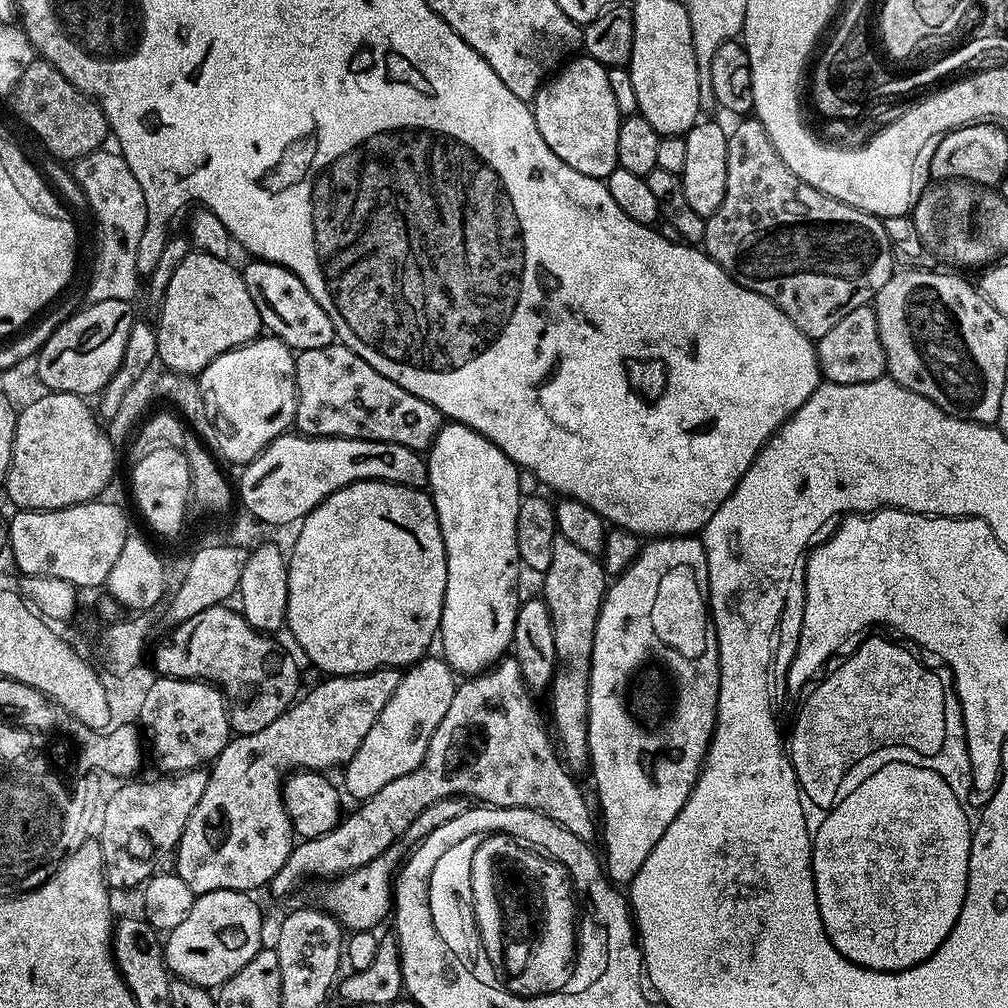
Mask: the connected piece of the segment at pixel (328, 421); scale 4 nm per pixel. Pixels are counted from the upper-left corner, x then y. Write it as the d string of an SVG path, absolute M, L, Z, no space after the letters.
M333 342L318 350L296 352L295 427L305 436L345 436L355 440L394 442L427 450L438 434L442 417L430 402L402 390L378 374L354 350Z

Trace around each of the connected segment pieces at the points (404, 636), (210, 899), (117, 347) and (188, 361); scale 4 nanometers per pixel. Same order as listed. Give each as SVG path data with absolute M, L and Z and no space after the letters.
M359 480L360 488L354 487L353 484L348 484L346 487L339 488L334 494L330 494L325 500L313 510L311 514L299 521L298 529L300 533L296 536L296 541L292 544L292 553L287 553L286 559L288 562L288 601L286 602L286 612L284 619L286 621L286 632L296 639L296 644L302 651L308 655L308 660L316 668L321 668L324 674L328 676L361 676L363 672L377 672L379 668L395 668L397 670L407 669L409 666L425 659L428 647L433 647L434 641L437 639L440 631L440 619L442 618L442 610L444 609L444 595L446 594L446 578L448 571L446 570L446 550L444 549L444 539L442 538L442 530L438 526L438 514L436 507L432 505L432 497L427 491L419 488L407 488L401 484L390 484L387 480Z
M234 890L199 893L186 918L169 931L163 941L164 962L169 973L207 990L219 989L231 976L238 974L262 947L264 920L252 899L249 893Z
M102 301L89 303L81 312L73 311L63 324L60 324L39 348L36 361L36 379L48 392L69 392L85 398L95 397L103 392L110 378L120 368L126 350L128 335L134 323L133 305L126 301Z
M199 250L189 251L179 264L166 286L166 294L159 301L160 324L155 325L156 354L164 368L179 374L199 374L218 354L248 344L261 335L262 325L258 306L246 290L246 282L239 271L231 268L227 259L220 259Z

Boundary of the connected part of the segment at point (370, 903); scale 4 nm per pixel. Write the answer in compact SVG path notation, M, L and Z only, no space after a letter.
M425 815L414 818L414 822L404 831L403 841L396 841L378 858L368 862L366 866L358 867L352 872L327 881L325 883L327 885L322 890L323 909L329 915L336 917L341 925L349 931L371 931L377 927L376 924L383 918L387 908L389 911L392 904L394 875L408 852L407 847L404 848L403 844L405 842L408 843L408 846L419 844L426 835L425 822Z

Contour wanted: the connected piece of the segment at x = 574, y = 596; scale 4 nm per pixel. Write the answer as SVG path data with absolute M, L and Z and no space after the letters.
M558 534L553 540L550 566L543 572L542 580L544 580L542 598L550 610L554 646L559 663L562 665L557 667L550 685L550 697L552 696L550 724L567 767L577 770L576 768L582 767L583 764L585 767L589 759L588 670L592 663L594 630L598 626L598 614L606 591L606 573L603 563L597 557L586 554L586 550L578 550L574 542Z

